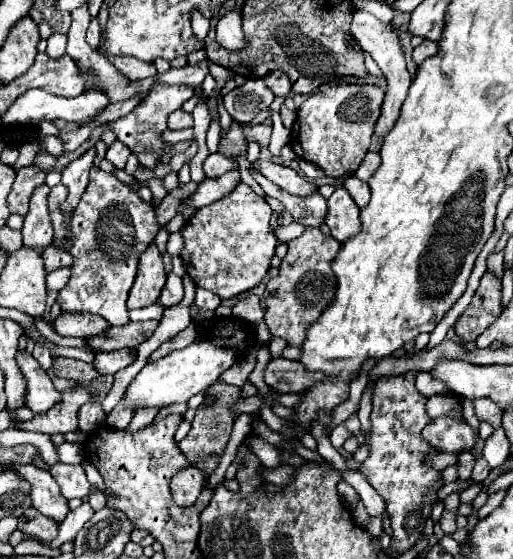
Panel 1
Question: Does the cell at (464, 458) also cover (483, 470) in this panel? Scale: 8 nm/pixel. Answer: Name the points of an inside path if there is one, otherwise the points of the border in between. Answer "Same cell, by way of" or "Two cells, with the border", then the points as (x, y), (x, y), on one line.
Two cells, with the border (470, 479), (471, 474), (473, 473), (473, 466), (475, 466), (475, 457)

